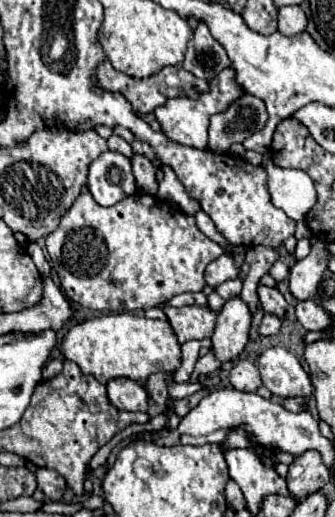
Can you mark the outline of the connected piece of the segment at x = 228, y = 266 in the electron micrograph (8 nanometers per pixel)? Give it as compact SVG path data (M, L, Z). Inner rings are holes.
M222 254L220 258L212 260L208 266L206 266L206 274L204 274L204 280L208 286L216 288L218 284L230 280L230 278L236 278L238 276L238 268L234 264L234 258L228 256L228 254Z

